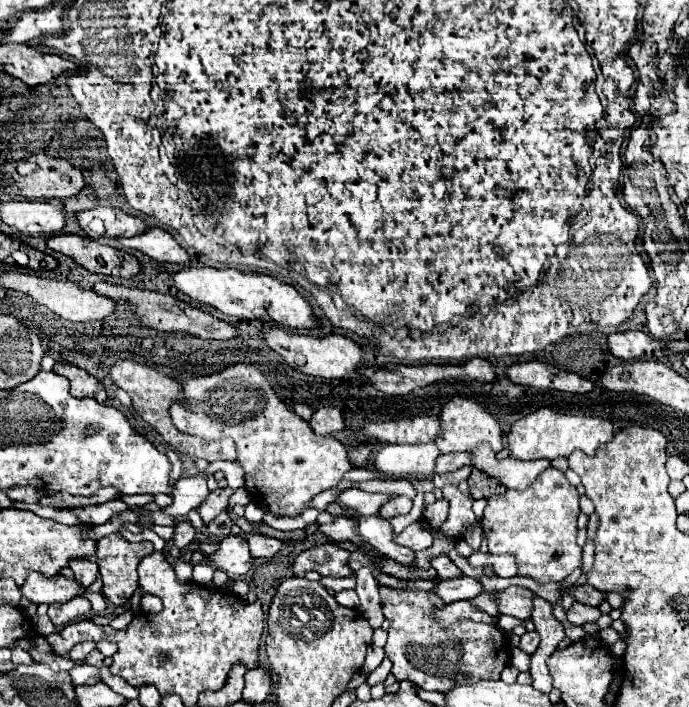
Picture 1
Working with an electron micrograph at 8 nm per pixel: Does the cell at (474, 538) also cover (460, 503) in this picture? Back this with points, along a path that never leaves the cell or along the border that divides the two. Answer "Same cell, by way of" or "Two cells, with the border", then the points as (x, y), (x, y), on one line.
Two cells, with the border (461, 538), (464, 535), (464, 532), (466, 532), (466, 530), (470, 527), (470, 524), (473, 524), (474, 522), (478, 521)

